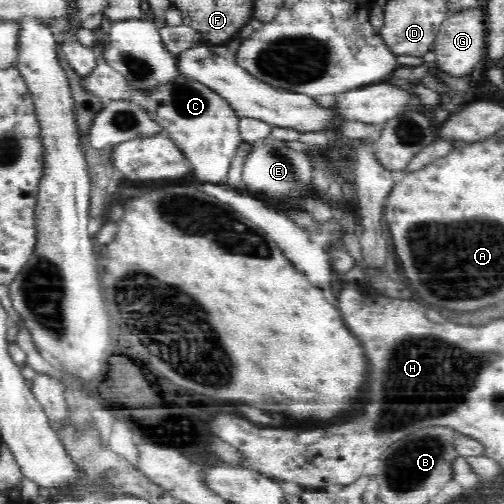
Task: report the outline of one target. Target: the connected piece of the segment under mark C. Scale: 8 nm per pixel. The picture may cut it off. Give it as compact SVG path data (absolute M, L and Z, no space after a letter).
M96 54L96 57L96 68L88 74L88 78L81 80L84 91L97 95L101 100L107 98L111 101L126 100L136 103L161 126L164 135L188 158L191 174L198 180L212 180L214 184L218 184L218 180L222 182L228 176L232 158L238 152L243 139L240 138L240 118L222 96L202 82L186 77L185 73L179 73L175 80L158 84L150 90L138 90L103 62L102 56Z

